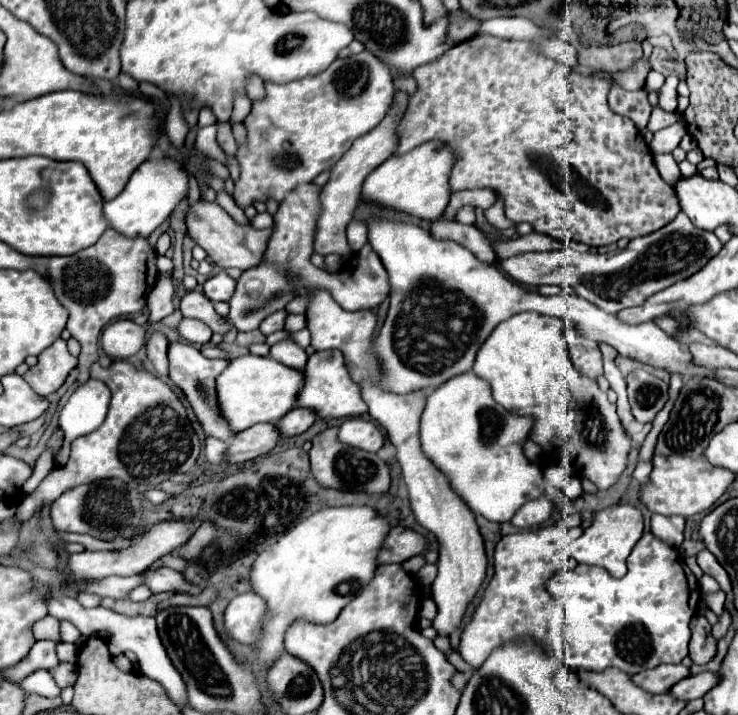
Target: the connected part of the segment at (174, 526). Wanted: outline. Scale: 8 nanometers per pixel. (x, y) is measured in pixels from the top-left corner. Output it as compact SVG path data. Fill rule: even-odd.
M180 518L180 520L164 520L154 524L152 528L148 528L142 534L136 534L128 546L122 546L118 550L108 550L108 552L82 552L82 554L72 554L70 562L68 562L68 572L76 578L76 580L100 580L104 576L132 576L136 572L144 572L148 568L148 564L156 562L158 558L162 558L164 554L174 552L176 548L180 548L182 544L186 544L192 534L200 528L202 520L200 518Z

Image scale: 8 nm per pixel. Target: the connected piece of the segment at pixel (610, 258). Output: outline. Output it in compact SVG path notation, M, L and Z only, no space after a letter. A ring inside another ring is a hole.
M682 212L668 226L644 236L634 238L624 250L612 254L580 254L570 248L554 252L528 252L500 262L500 268L514 280L528 286L558 284L574 288L578 296L596 304L598 308L618 314L622 308L640 306L652 294L690 278L706 266L722 250L722 242L714 232L696 228Z

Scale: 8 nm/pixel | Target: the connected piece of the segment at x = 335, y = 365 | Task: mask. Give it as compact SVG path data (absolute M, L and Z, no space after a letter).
M338 350L314 352L308 358L304 374L306 374L306 384L304 384L304 390L300 390L298 406L316 410L320 418L364 416L368 412L368 408L360 396L360 386L356 382L352 382L352 378L348 376L348 368L346 368L346 360L344 360L342 352L338 352Z

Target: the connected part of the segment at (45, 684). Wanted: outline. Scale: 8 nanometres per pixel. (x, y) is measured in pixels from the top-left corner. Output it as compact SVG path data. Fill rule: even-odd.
M36 670L34 674L26 676L20 686L28 694L42 694L42 696L60 696L60 688L52 680L52 676L46 670Z

